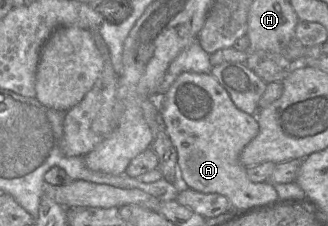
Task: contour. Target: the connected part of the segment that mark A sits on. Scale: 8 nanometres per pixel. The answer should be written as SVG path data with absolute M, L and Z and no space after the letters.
M181 73L161 97L159 113L176 148L181 178L189 189L223 195L232 209L282 202L270 182L252 182L239 159L244 147L259 133L256 115L239 110L211 73Z

